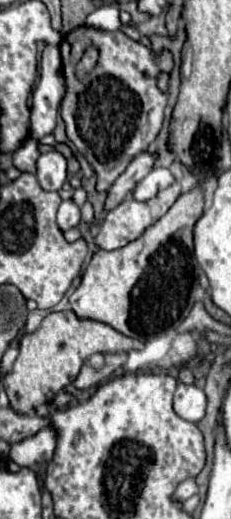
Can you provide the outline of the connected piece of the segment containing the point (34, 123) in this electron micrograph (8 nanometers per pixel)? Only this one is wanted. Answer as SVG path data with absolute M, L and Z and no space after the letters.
M46 45L40 57L40 79L32 91L30 109L30 137L40 141L44 135L52 133L58 119L60 101L66 93L66 83L60 75L60 49L58 45Z

